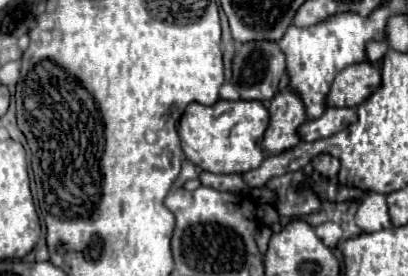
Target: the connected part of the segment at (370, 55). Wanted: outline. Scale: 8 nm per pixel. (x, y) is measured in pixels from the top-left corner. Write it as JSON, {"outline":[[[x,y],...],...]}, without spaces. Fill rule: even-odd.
{"outline":[[[369,42],[367,44],[367,60],[369,62],[379,62],[385,52],[387,52],[387,44],[385,42]]]}

